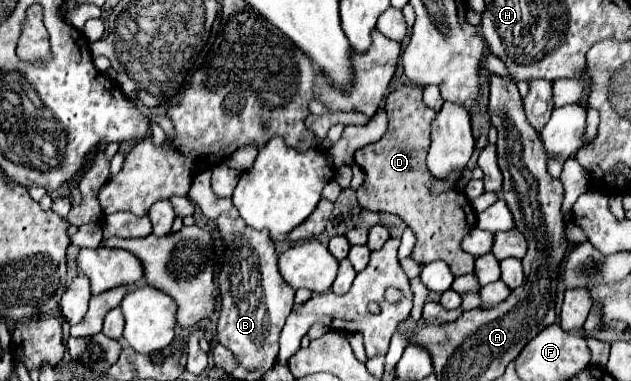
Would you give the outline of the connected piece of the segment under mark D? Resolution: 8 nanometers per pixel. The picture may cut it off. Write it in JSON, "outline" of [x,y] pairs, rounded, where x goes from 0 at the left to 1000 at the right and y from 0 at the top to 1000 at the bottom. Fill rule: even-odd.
{"outline":[[[635,226],[629,236],[623,236],[613,252],[610,268],[610,294],[616,304],[616,336],[613,352],[591,378],[582,378],[578,388],[569,388],[563,399],[563,430],[569,441],[575,441],[578,451],[578,472],[575,483],[566,493],[566,525],[575,546],[582,551],[594,551],[594,556],[616,556],[632,567],[661,619],[661,635],[651,656],[651,677],[664,693],[680,693],[686,682],[702,682],[708,688],[708,698],[715,703],[718,724],[731,724],[731,719],[743,719],[750,714],[750,688],[753,672],[734,661],[727,651],[731,625],[754,591],[754,559],[746,541],[740,546],[689,546],[689,509],[683,504],[683,451],[674,430],[677,415],[677,394],[680,394],[680,336],[683,336],[683,315],[689,310],[689,294],[674,278],[670,268],[670,231],[667,226]]]}

